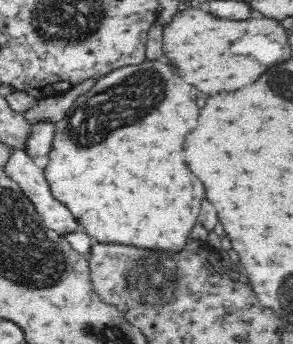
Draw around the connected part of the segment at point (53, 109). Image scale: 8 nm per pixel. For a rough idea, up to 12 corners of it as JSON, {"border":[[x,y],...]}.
{"border":[[91,77],[70,90],[42,98],[23,115],[31,125],[56,123],[77,97],[91,89]]}

